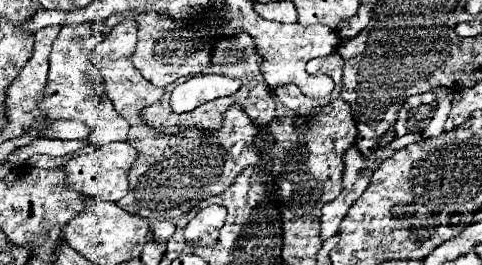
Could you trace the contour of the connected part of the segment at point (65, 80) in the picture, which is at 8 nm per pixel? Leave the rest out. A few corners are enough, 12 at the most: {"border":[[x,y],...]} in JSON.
{"border":[[111,22],[63,26],[49,56],[37,138],[59,120],[89,146],[127,140],[93,50]]}

